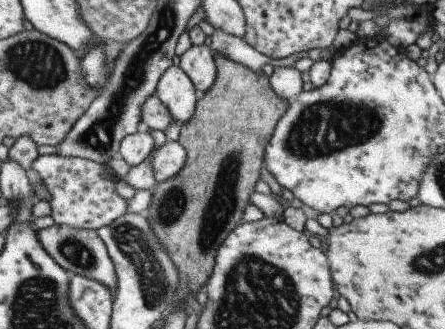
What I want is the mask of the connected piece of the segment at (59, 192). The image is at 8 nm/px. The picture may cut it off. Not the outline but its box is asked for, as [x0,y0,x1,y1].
[35,155,128,229]

